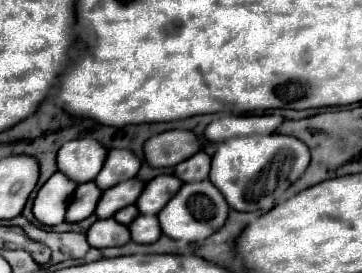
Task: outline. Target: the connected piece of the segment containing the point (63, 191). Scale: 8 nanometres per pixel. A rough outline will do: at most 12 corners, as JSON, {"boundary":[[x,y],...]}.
{"boundary":[[55,172],[37,192],[33,214],[63,222],[75,182]]}

